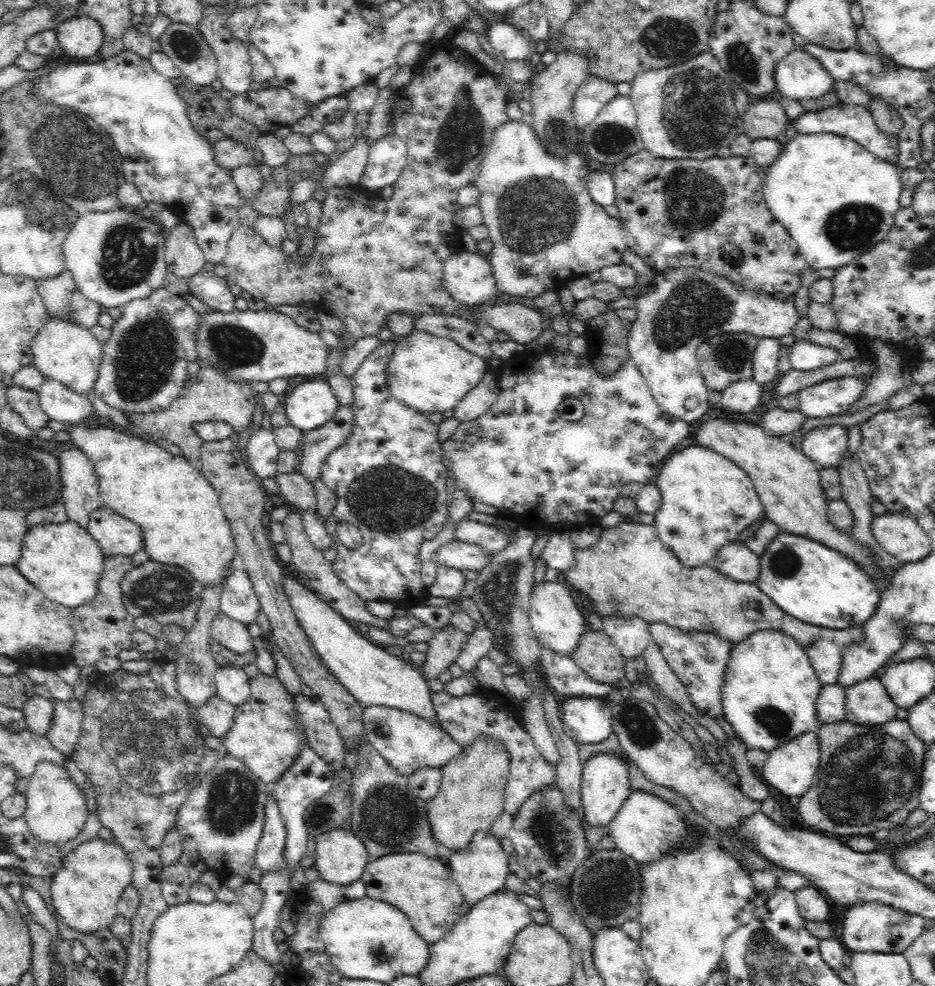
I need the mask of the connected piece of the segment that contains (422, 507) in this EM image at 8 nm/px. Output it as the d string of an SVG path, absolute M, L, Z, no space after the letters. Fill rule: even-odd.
M395 338L393 341L389 342L382 341L379 349L371 352L350 377L352 389L352 404L350 404L350 408L352 409L352 430L350 430L350 434L346 436L344 442L342 442L340 446L336 446L336 448L328 454L328 457L324 460L324 465L321 467L319 479L324 482L334 495L336 495L336 507L332 510L332 515L327 519L322 519L322 523L324 523L328 535L331 537L333 546L336 548L335 558L329 561L336 577L365 602L389 602L396 605L396 607L409 609L423 605L423 603L425 601L427 602L427 599L432 596L430 595L429 587L424 585L422 581L422 573L420 573L422 570L420 548L424 542L434 539L438 533L443 530L443 525L447 522L449 514L448 509L451 503L451 496L450 493L447 492L446 476L448 471L444 464L442 442L438 441L438 424L432 422L431 419L427 417L428 413L414 410L394 398L386 386L386 364L388 364L388 358L392 356L394 344L396 344L399 339L400 338ZM340 524L350 524L359 529L363 537L363 544L360 548L350 550L339 542L337 530Z

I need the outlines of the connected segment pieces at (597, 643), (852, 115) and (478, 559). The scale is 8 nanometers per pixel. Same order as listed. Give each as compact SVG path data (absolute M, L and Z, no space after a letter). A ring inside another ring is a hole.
M585 631L569 654L580 669L600 684L612 685L624 677L624 657L604 631Z
M841 102L838 106L826 106L822 110L806 110L799 118L789 120L790 127L793 127L798 135L830 133L837 134L856 141L866 150L870 151L876 158L895 164L898 160L899 137L896 134L886 134L876 125L869 107L856 106Z
M454 539L442 546L437 552L438 566L444 565L456 570L474 570L480 572L490 564L493 556L487 554L476 543Z

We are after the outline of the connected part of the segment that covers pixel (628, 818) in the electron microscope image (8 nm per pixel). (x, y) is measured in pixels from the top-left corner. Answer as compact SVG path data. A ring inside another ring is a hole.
M630 789L628 798L617 810L609 824L609 837L615 842L616 849L632 857L639 863L654 862L668 852L670 846L678 846L682 842L692 842L696 835L688 835L686 820L676 806L662 797L643 790Z

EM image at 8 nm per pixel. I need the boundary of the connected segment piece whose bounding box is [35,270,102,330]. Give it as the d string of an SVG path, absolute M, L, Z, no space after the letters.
M68 270L54 278L35 281L48 318L76 323L88 330L98 325L101 306L82 296Z

